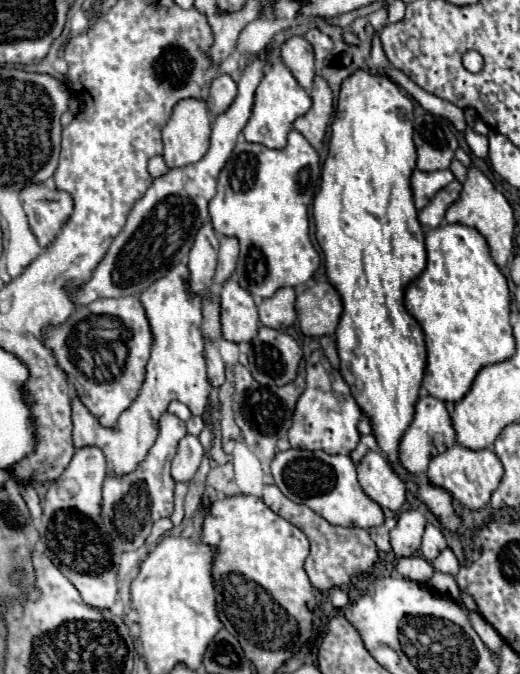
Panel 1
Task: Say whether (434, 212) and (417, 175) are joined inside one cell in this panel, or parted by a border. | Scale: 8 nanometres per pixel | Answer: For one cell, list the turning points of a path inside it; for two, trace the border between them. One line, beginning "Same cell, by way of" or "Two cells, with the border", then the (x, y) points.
Two cells, with the border (418, 211), (427, 206), (430, 200), (442, 188), (451, 184), (455, 179)

